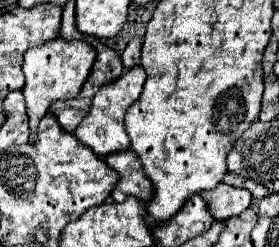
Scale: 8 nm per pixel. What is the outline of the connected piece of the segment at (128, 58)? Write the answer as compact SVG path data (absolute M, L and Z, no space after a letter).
M139 36L133 38L133 40L127 44L127 48L125 48L125 52L123 52L121 58L123 58L123 64L125 64L127 70L139 64L139 58L141 58L141 38L139 38Z

